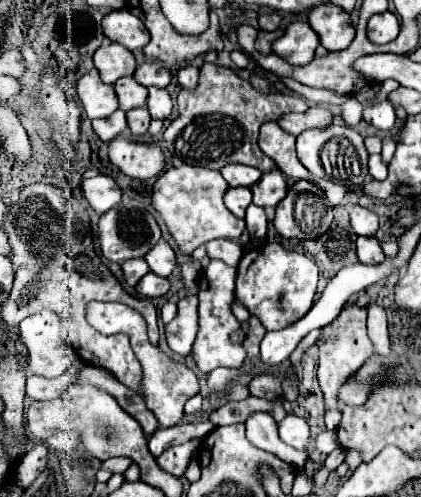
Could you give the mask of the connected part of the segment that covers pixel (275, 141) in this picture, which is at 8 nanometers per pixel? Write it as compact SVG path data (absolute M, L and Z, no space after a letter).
M265 122L261 126L259 148L277 164L283 174L295 180L311 180L307 168L299 162L295 154L295 136L281 130L277 122Z

